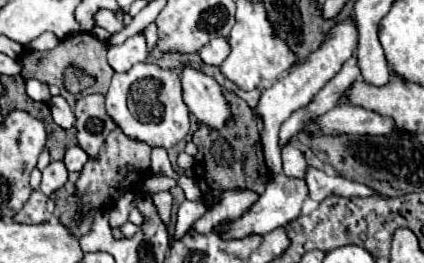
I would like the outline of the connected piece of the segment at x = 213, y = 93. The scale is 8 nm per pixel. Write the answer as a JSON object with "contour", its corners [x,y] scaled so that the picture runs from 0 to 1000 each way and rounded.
{"contour":[[[446,243],[427,251],[422,289],[432,327],[432,380],[446,426],[498,487],[526,487],[545,449],[540,395],[526,373],[526,335],[498,289],[460,266]]]}

